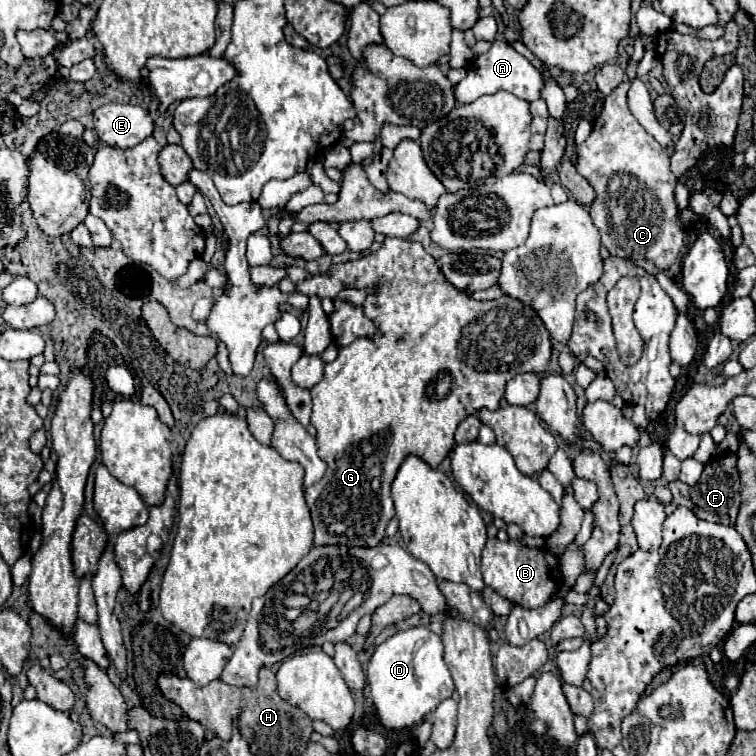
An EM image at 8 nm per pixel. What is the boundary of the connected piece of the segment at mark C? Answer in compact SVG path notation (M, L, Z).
M622 82L606 96L592 134L576 146L576 170L596 190L596 200L588 206L602 246L612 256L626 260L650 260L658 270L670 268L682 248L684 232L676 224L678 206L674 200L676 176L670 170L668 150L662 148L634 118L628 108L630 82Z

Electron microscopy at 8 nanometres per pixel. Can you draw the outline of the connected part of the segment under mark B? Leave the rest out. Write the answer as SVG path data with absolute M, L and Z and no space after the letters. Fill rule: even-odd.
M490 538L482 552L480 570L486 586L528 610L544 606L562 588L558 556L552 554L548 548L528 548L522 544L522 540L508 538L506 542L500 542L498 538Z

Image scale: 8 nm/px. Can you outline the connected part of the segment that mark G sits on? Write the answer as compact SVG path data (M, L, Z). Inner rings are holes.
M386 238L378 252L372 252L372 254L368 254L368 256L364 256L360 260L354 260L354 262L344 262L344 264L332 266L326 274L296 282L296 292L306 294L306 296L316 294L316 296L324 298L324 296L332 296L332 290L342 290L344 284L356 286L356 288L370 288L374 282L382 282L382 290L380 290L378 296L368 296L362 306L364 306L366 316L380 328L382 338L378 338L378 340L354 340L350 346L340 348L338 358L334 362L326 364L324 378L310 390L312 392L312 402L314 402L310 422L316 428L318 456L328 464L328 470L326 470L324 478L320 482L316 482L314 486L304 490L304 498L306 498L306 504L310 508L312 522L314 522L314 546L340 544L340 546L348 546L348 548L352 548L352 546L374 548L374 546L382 544L384 538L386 538L386 524L394 516L394 504L392 504L392 496L390 496L390 486L392 486L392 480L396 478L396 472L398 472L400 464L404 462L404 458L414 454L414 456L420 456L428 466L436 468L448 456L450 448L454 446L454 430L466 416L478 412L480 408L496 410L500 406L500 402L502 402L504 386L506 386L506 382L512 376L516 376L520 372L536 372L536 374L546 372L548 370L548 362L550 362L550 352L552 352L550 334L546 332L542 320L536 316L536 312L530 306L526 306L526 304L522 304L522 302L518 302L514 298L508 298L508 296L502 296L502 298L496 298L496 300L490 300L490 302L476 302L476 300L468 298L466 294L456 290L444 278L444 274L436 266L436 260L420 244L406 242L402 238Z

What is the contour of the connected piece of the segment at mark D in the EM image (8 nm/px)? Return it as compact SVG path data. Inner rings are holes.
M414 626L396 632L382 642L368 662L368 686L372 692L374 708L386 728L406 728L420 724L444 698L454 692L452 676L442 660L442 640L426 626Z

